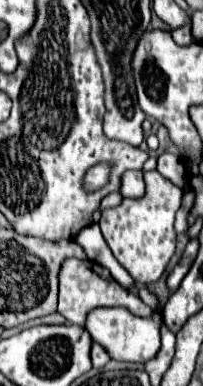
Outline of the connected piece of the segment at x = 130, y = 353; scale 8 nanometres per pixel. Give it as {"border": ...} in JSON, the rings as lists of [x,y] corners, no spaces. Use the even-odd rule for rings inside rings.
{"border":[[[98,307],[88,313],[86,329],[90,337],[100,343],[110,359],[116,361],[132,361],[132,363],[146,363],[158,353],[160,347],[160,315],[154,313],[152,319],[142,319],[132,315],[126,307]]]}

